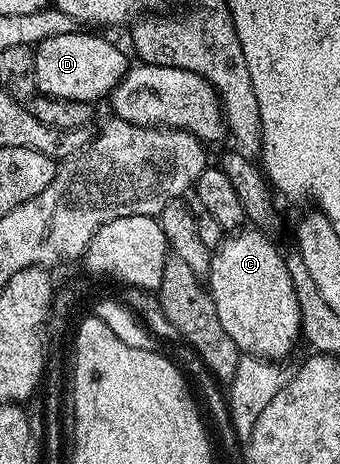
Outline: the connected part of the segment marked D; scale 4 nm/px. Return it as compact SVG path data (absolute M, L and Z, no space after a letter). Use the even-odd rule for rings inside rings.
M91 30L57 34L53 38L45 38L35 48L35 87L42 95L57 100L99 102L102 96L104 99L123 81L129 67L126 54L113 41L87 31Z

